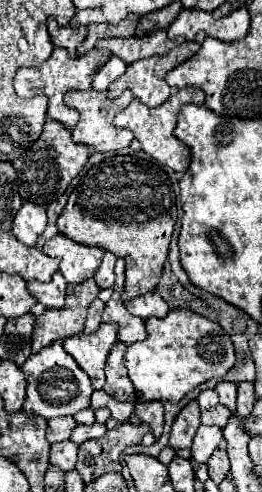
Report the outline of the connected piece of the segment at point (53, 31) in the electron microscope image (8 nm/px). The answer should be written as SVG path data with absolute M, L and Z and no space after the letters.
M48 18L48 34L56 48L66 48L72 58L76 58L76 46L82 42L82 34L70 26L60 28L54 18Z

